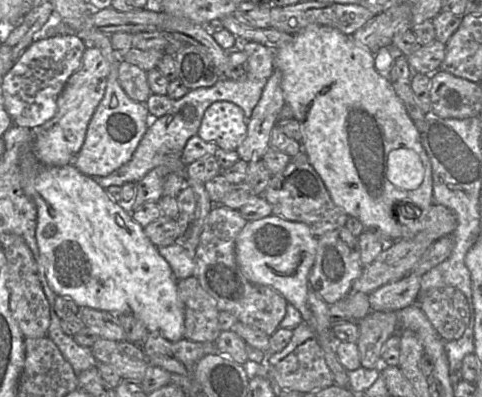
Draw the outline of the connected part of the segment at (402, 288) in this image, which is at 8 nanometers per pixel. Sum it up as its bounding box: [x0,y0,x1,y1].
[369,272,421,312]

